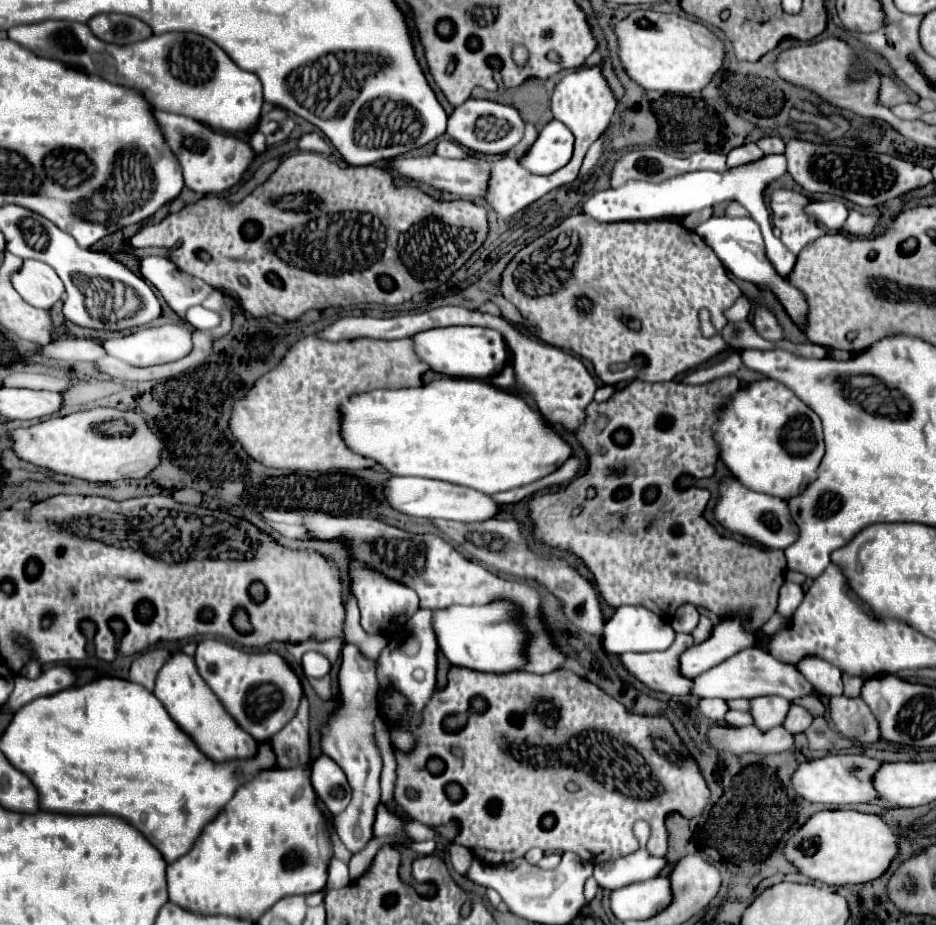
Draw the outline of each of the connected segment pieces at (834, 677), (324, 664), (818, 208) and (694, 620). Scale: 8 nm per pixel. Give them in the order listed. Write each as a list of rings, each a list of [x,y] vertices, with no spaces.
[[[804,658],[798,664],[798,670],[818,690],[818,694],[822,694],[822,698],[842,696],[842,674],[836,666],[822,662],[822,658]]]
[[[306,652],[302,658],[302,666],[304,666],[304,672],[308,676],[322,678],[330,670],[330,660],[326,656],[322,656],[320,652]]]
[[[834,198],[829,201],[812,201],[808,206],[806,206],[806,214],[812,216],[820,226],[825,226],[829,231],[838,232],[842,229],[844,220],[848,216],[848,210],[846,210],[846,205],[843,199]]]
[[[686,604],[686,606],[680,606],[676,610],[676,616],[672,620],[672,628],[676,632],[684,632],[684,634],[690,634],[698,624],[698,612],[694,606]]]

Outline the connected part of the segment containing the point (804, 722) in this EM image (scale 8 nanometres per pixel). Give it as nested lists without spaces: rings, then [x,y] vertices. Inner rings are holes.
[[[790,704],[790,710],[786,714],[786,720],[782,722],[782,728],[790,730],[792,734],[798,734],[798,732],[804,732],[812,722],[812,716],[808,710],[804,710],[802,706],[796,706],[796,704]]]

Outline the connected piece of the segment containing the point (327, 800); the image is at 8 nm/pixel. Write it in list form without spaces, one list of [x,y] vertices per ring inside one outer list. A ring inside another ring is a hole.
[[[324,754],[313,762],[312,785],[330,814],[336,816],[346,810],[350,802],[350,786],[344,772]]]

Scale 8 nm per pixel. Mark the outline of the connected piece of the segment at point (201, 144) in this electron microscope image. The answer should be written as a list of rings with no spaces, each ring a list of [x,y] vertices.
[[[154,110],[154,118],[160,124],[160,130],[178,158],[182,170],[184,170],[184,182],[188,188],[200,194],[220,194],[228,188],[232,188],[240,176],[246,172],[250,162],[254,160],[254,152],[248,146],[248,142],[238,140],[234,136],[224,136],[222,132],[210,130],[208,126],[170,112],[160,112]]]

